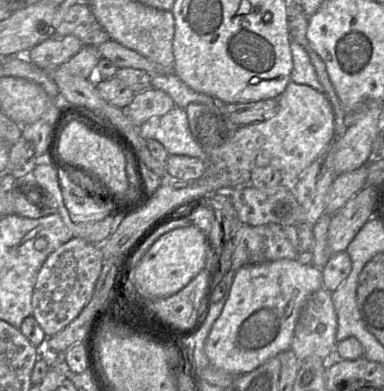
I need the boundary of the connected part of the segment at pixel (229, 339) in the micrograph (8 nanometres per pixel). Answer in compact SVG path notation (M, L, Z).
M296 260L247 264L239 268L230 287L230 295L220 315L214 322L205 342L205 353L211 365L233 375L248 373L266 360L290 348L294 330L307 299L323 287L321 269L302 265Z

